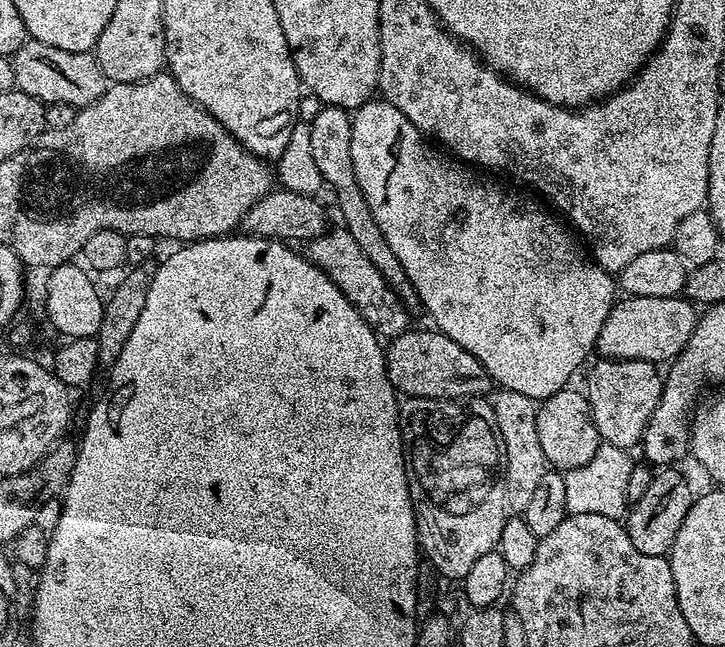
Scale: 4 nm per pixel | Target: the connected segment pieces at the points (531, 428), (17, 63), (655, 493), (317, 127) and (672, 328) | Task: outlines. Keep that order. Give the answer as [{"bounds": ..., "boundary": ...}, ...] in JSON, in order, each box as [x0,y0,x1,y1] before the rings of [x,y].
[{"bounds":[490,388,546,514],"boundary":[[[500,388],[494,392],[491,393],[490,403],[504,453],[504,503],[509,513],[523,514],[546,471],[542,445],[538,443],[538,404],[526,394],[518,394],[518,390]]]},{"bounds":[10,38,110,110],"boundary":[[[30,38],[22,50],[18,50],[10,59],[17,89],[45,106],[65,104],[79,110],[98,102],[98,98],[102,98],[104,91],[110,87],[102,66],[92,52],[58,50],[58,46],[46,46],[46,42]]]},{"bounds":[626,466,694,556],"boundary":[[[668,466],[657,471],[645,496],[627,509],[626,531],[630,542],[634,542],[634,550],[642,550],[642,554],[668,556],[674,546],[674,538],[678,538],[678,530],[682,530],[682,522],[686,522],[694,491],[688,485],[687,478],[676,468],[679,467]]]},{"bounds":[308,106,421,310],"boundary":[[[324,106],[315,115],[314,120],[308,125],[310,130],[310,142],[312,144],[312,156],[318,170],[322,170],[322,178],[325,185],[336,195],[336,204],[340,207],[340,216],[344,219],[343,231],[350,233],[354,242],[362,246],[362,254],[378,266],[380,273],[386,278],[386,282],[398,294],[398,298],[409,308],[416,310],[421,307],[418,294],[406,278],[406,270],[402,270],[402,262],[390,250],[390,242],[386,242],[386,234],[378,230],[378,222],[374,222],[374,214],[370,214],[370,206],[366,206],[366,198],[358,186],[358,178],[354,178],[354,162],[350,159],[350,134],[352,133],[352,117],[347,108],[333,108]]]},{"bounds":[595,295,697,366],"boundary":[[[625,295],[613,303],[596,339],[595,351],[610,360],[648,360],[660,366],[663,360],[671,362],[680,355],[686,342],[690,342],[690,334],[694,334],[697,319],[697,305],[683,295],[662,298]]]}]

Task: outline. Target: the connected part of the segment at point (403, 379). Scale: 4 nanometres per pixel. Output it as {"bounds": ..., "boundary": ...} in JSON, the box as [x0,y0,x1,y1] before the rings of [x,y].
{"bounds":[386,330,490,400],"boundary":[[[409,330],[386,344],[388,377],[397,393],[421,400],[462,400],[480,398],[489,391],[490,377],[487,370],[454,338],[445,332],[415,332]]]}

